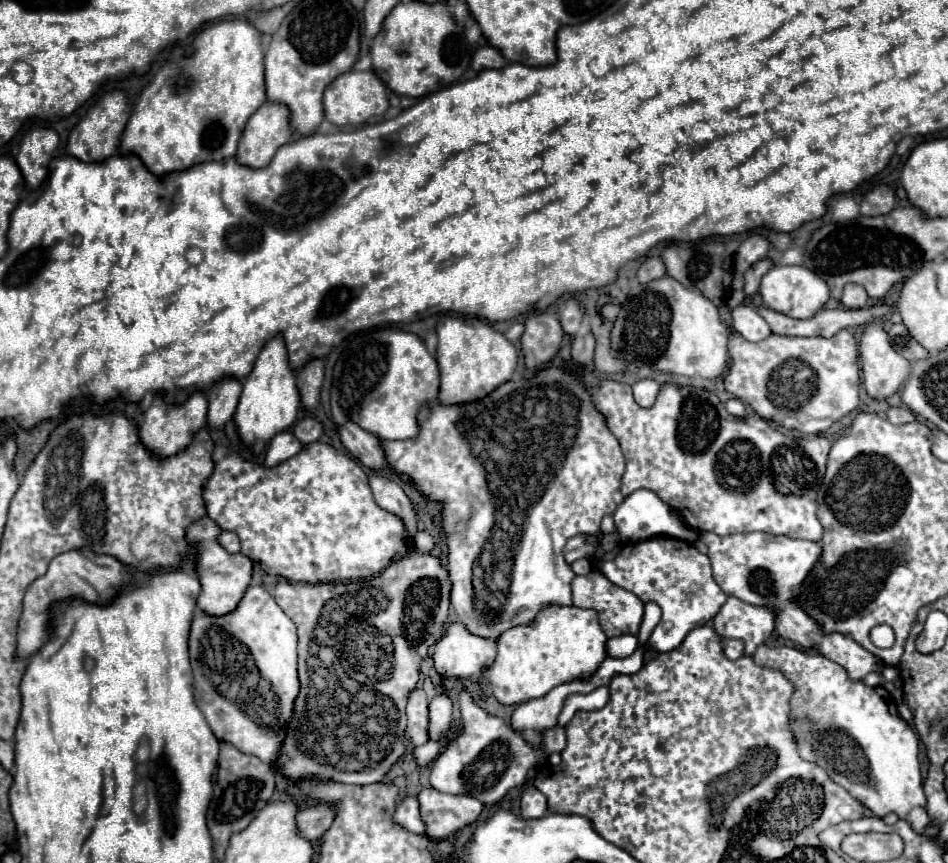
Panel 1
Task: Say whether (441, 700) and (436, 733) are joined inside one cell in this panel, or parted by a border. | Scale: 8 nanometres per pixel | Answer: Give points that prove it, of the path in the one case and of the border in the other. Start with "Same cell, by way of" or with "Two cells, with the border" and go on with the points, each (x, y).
Same cell, by way of (443, 717)

